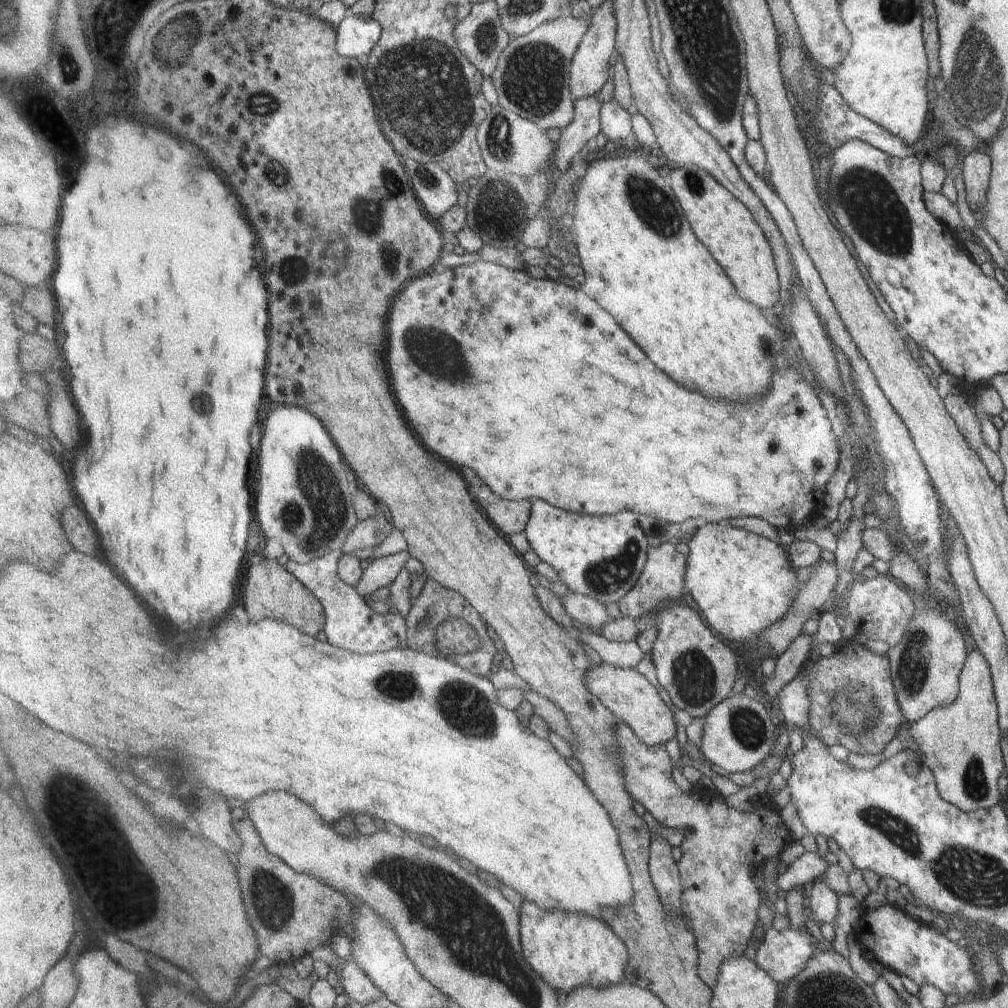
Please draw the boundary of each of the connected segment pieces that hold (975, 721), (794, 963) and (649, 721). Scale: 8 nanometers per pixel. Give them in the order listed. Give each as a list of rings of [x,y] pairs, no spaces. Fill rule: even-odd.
[[[970,645],[963,662],[963,668],[958,675],[957,696],[949,706],[935,706],[925,716],[914,721],[903,730],[917,746],[919,754],[923,756],[922,766],[927,766],[933,774],[933,782],[937,794],[944,802],[953,804],[961,812],[973,812],[991,808],[1001,804],[1000,794],[997,791],[997,779],[1004,771],[1002,756],[999,747],[999,730],[997,728],[997,712],[994,700],[989,666],[983,654]]]
[[[770,926],[765,929],[763,942],[755,950],[753,962],[779,984],[789,981],[805,968],[817,945],[805,927],[779,932]]]
[[[603,662],[585,674],[585,684],[616,718],[628,724],[646,745],[657,746],[676,738],[678,724],[671,708],[665,705],[655,686],[636,669],[617,668]]]

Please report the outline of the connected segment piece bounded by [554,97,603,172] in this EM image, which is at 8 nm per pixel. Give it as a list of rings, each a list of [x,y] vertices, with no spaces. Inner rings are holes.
[[[595,97],[575,99],[576,119],[562,130],[562,137],[557,143],[556,172],[571,170],[571,162],[585,146],[602,132],[601,111],[603,104]]]

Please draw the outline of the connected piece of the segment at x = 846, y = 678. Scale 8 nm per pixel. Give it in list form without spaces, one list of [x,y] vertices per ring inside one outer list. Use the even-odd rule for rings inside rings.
[[[855,637],[842,638],[840,641],[841,644],[838,641],[829,656],[819,656],[804,668],[802,675],[807,678],[809,698],[809,730],[826,747],[839,745],[849,753],[878,754],[898,734],[899,725],[904,720],[891,683],[889,660],[886,654],[878,655],[864,648]]]

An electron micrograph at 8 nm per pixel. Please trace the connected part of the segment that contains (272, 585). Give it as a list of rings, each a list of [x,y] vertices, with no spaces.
[[[257,558],[253,560],[255,560],[255,564],[249,566],[247,582],[245,582],[245,598],[243,598],[251,622],[261,622],[263,619],[270,618],[280,620],[285,624],[293,624],[295,628],[301,628],[301,632],[312,637],[323,632],[326,625],[324,605],[316,596],[313,596],[313,592],[309,592],[309,589],[292,572],[289,572],[286,564],[279,564],[276,559]]]

